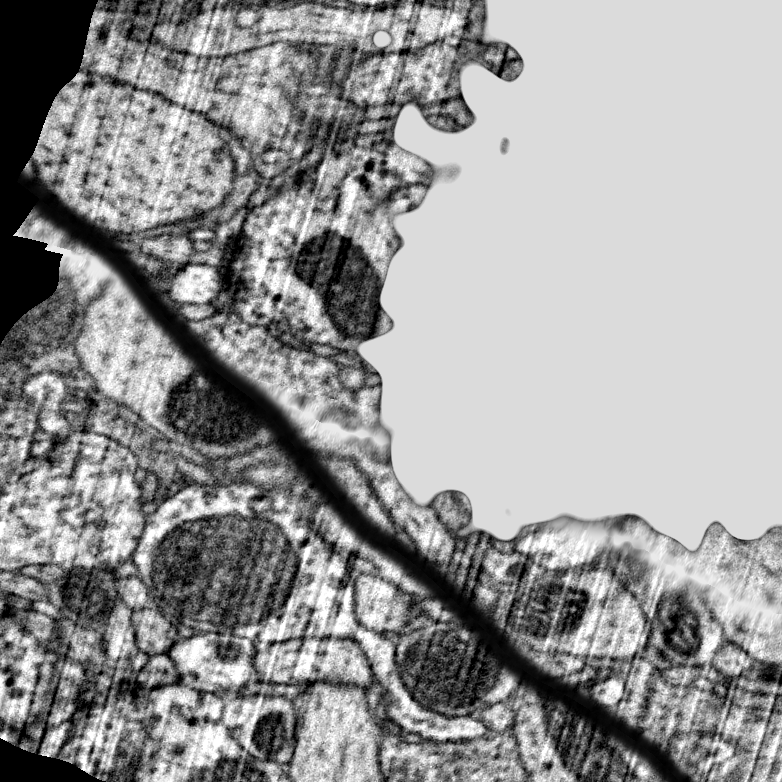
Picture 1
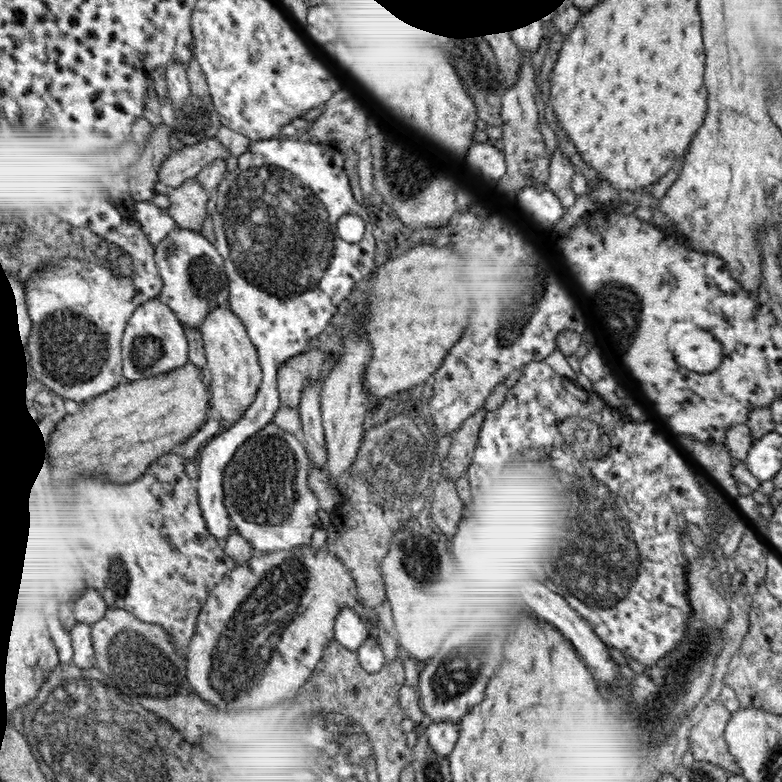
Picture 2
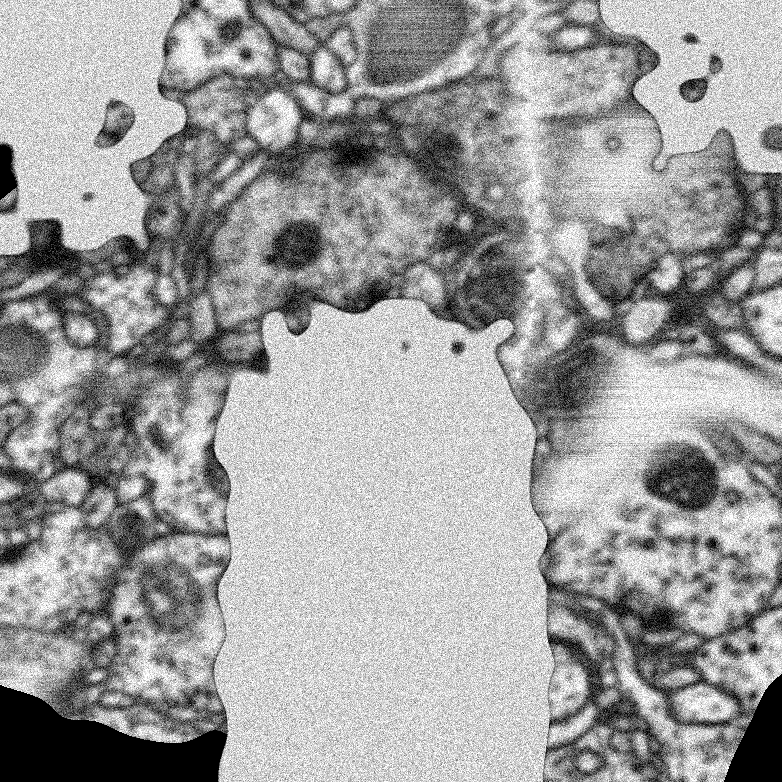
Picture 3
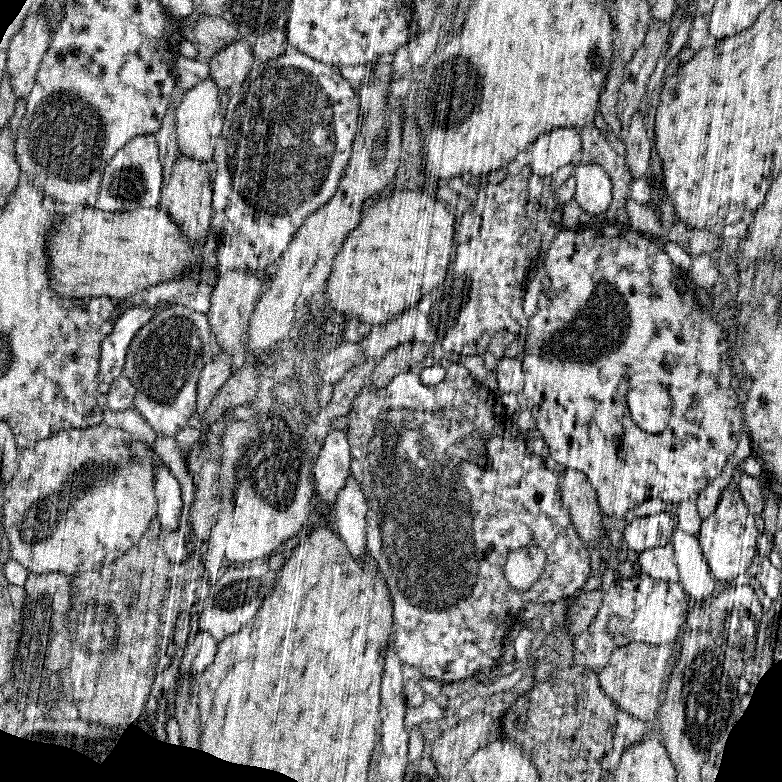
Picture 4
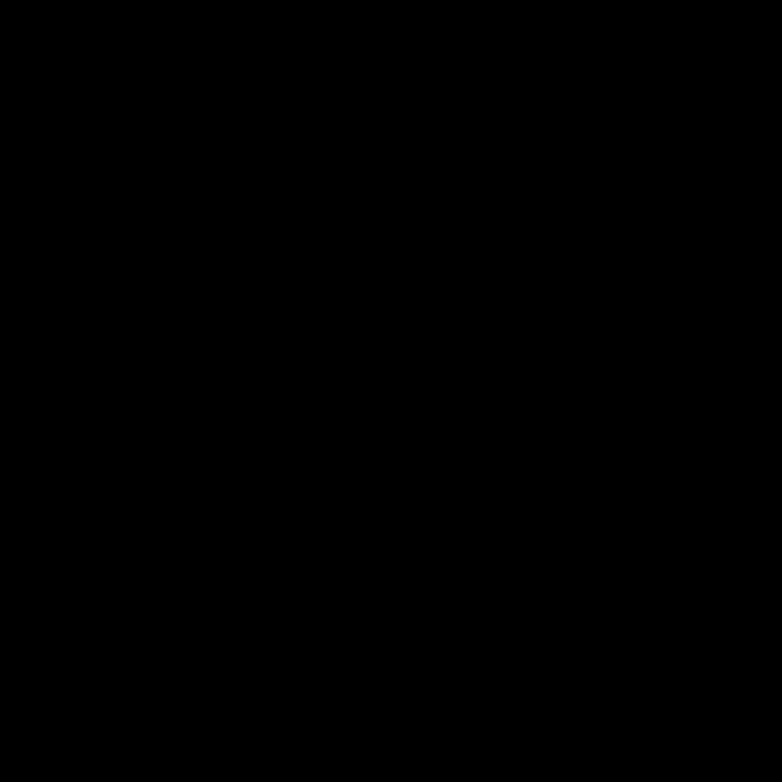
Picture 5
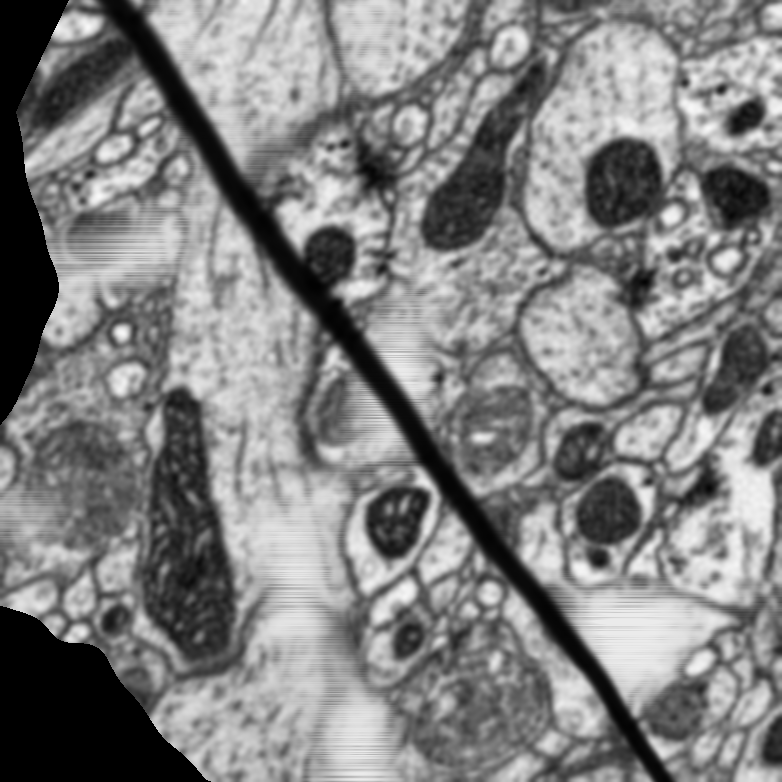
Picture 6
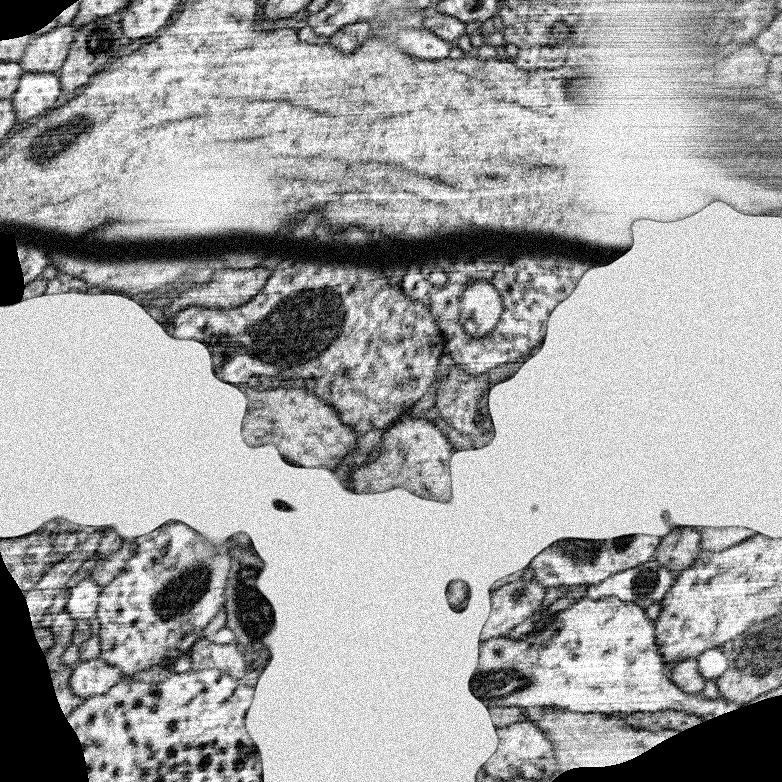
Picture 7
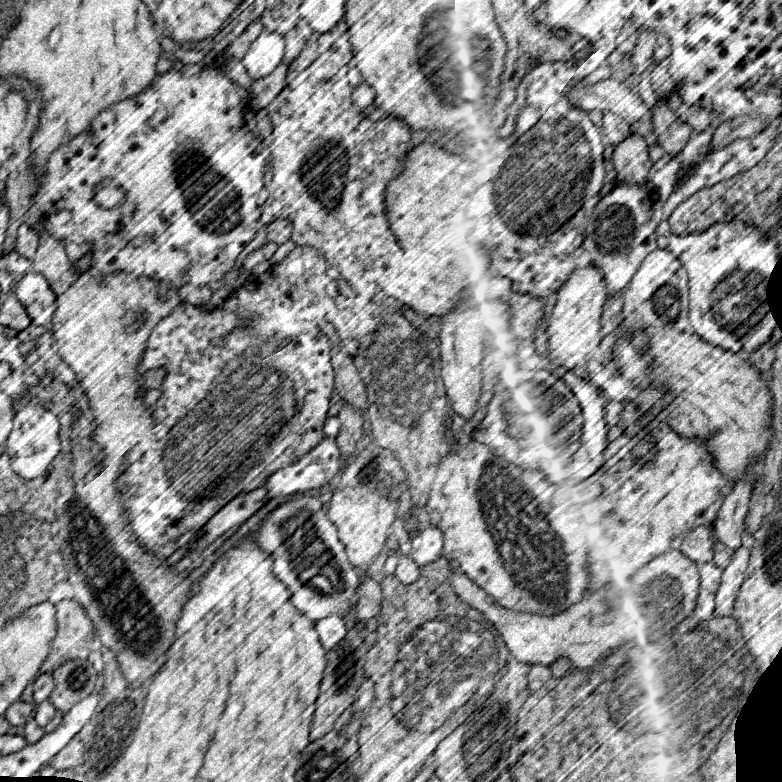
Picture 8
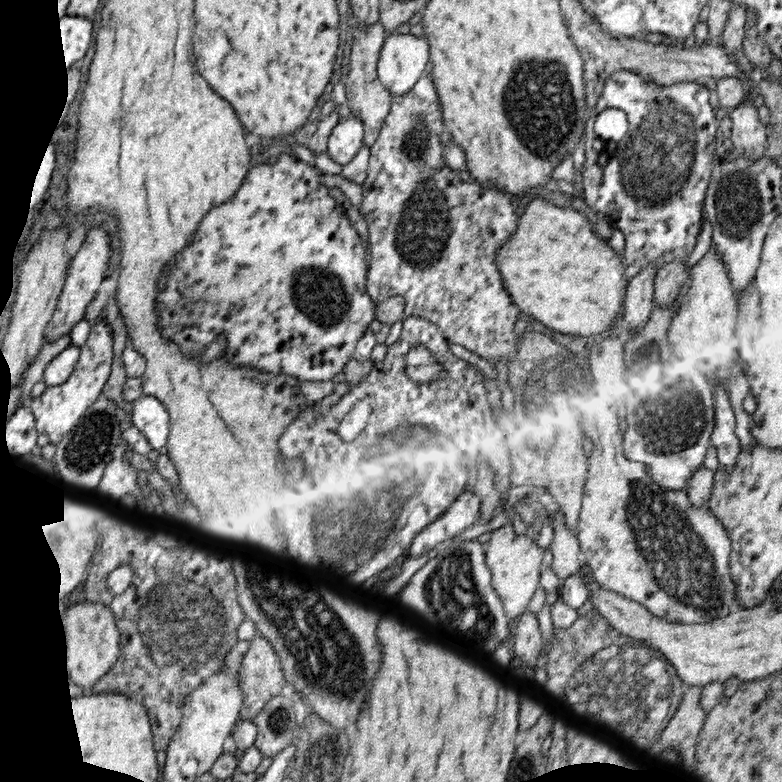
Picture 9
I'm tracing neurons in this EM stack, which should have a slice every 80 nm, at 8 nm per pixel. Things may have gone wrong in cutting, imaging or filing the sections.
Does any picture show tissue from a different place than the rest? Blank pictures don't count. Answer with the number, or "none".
3

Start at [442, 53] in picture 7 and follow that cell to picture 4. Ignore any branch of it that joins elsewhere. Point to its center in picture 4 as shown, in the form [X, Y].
[644, 533]

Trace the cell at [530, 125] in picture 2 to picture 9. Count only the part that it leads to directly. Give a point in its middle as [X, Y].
[366, 98]

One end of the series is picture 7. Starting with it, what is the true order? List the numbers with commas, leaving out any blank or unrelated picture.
7, 6, 9, 8, 2, 1, 4

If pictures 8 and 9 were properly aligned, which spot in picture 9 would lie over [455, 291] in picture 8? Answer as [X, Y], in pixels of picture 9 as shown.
[595, 309]

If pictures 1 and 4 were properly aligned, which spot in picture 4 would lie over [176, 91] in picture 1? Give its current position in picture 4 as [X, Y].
[781, 178]

